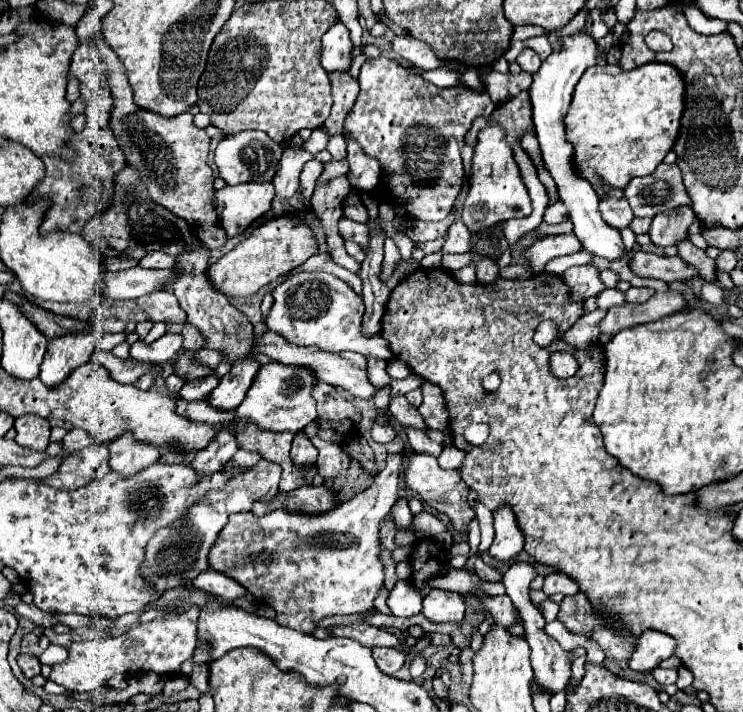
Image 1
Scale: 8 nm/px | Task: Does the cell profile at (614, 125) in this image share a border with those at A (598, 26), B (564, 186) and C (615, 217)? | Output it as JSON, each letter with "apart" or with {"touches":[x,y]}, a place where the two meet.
{"A":"apart","B":{"touches":[571,142]},"C":{"touches":[608,192]}}

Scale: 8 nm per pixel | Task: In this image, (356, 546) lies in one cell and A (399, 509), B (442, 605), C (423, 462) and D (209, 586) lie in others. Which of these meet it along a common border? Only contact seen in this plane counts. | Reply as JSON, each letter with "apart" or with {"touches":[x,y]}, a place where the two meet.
{"A":{"touches":[392,505]},"B":"apart","C":{"touches":[403,464]},"D":{"touches":[230,577]}}

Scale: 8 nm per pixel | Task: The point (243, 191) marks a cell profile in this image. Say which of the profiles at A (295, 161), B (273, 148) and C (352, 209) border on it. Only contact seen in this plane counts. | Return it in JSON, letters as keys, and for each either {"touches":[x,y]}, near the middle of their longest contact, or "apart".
{"A":{"touches":[273,186]},"B":{"touches":[249,181]},"C":"apart"}

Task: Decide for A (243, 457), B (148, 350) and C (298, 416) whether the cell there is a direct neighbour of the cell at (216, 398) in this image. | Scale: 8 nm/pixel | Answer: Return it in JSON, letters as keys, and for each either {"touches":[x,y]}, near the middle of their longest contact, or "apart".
{"A":"apart","B":"apart","C":{"touches":[249,388]}}

